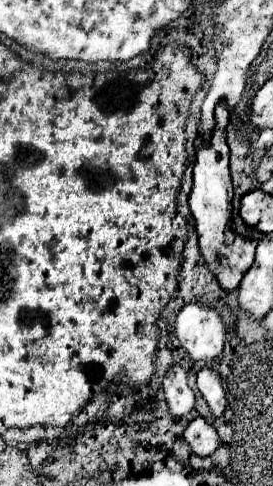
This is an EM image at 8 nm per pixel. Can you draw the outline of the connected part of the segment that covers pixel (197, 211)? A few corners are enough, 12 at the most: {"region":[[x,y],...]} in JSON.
{"region":[[225,127],[197,137],[191,213],[221,289],[237,289],[257,241],[233,235]]}

